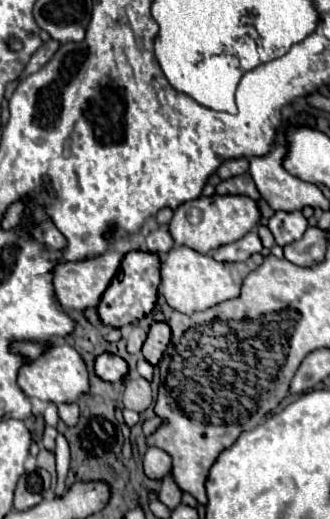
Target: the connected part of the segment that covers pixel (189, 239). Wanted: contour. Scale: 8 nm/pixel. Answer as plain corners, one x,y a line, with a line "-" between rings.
227,194
227,196
199,196
195,200
189,200
181,204
175,210
173,220
169,222
169,232
175,240
175,244
189,246
201,254
209,254
211,250
231,244
245,236
249,230
259,226
261,220
261,210
253,198
245,198
241,194

